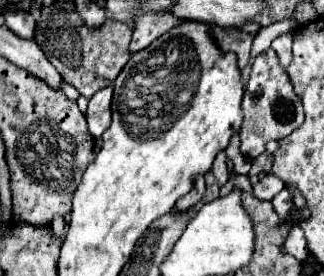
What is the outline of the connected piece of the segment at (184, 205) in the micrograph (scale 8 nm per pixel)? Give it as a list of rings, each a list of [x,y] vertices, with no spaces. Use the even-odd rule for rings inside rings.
[[[199,176],[197,182],[195,182],[195,186],[193,186],[193,190],[191,190],[189,194],[185,194],[185,196],[175,204],[175,212],[177,212],[177,214],[189,212],[193,206],[199,204],[199,200],[203,198],[203,194],[205,194],[205,180]]]

